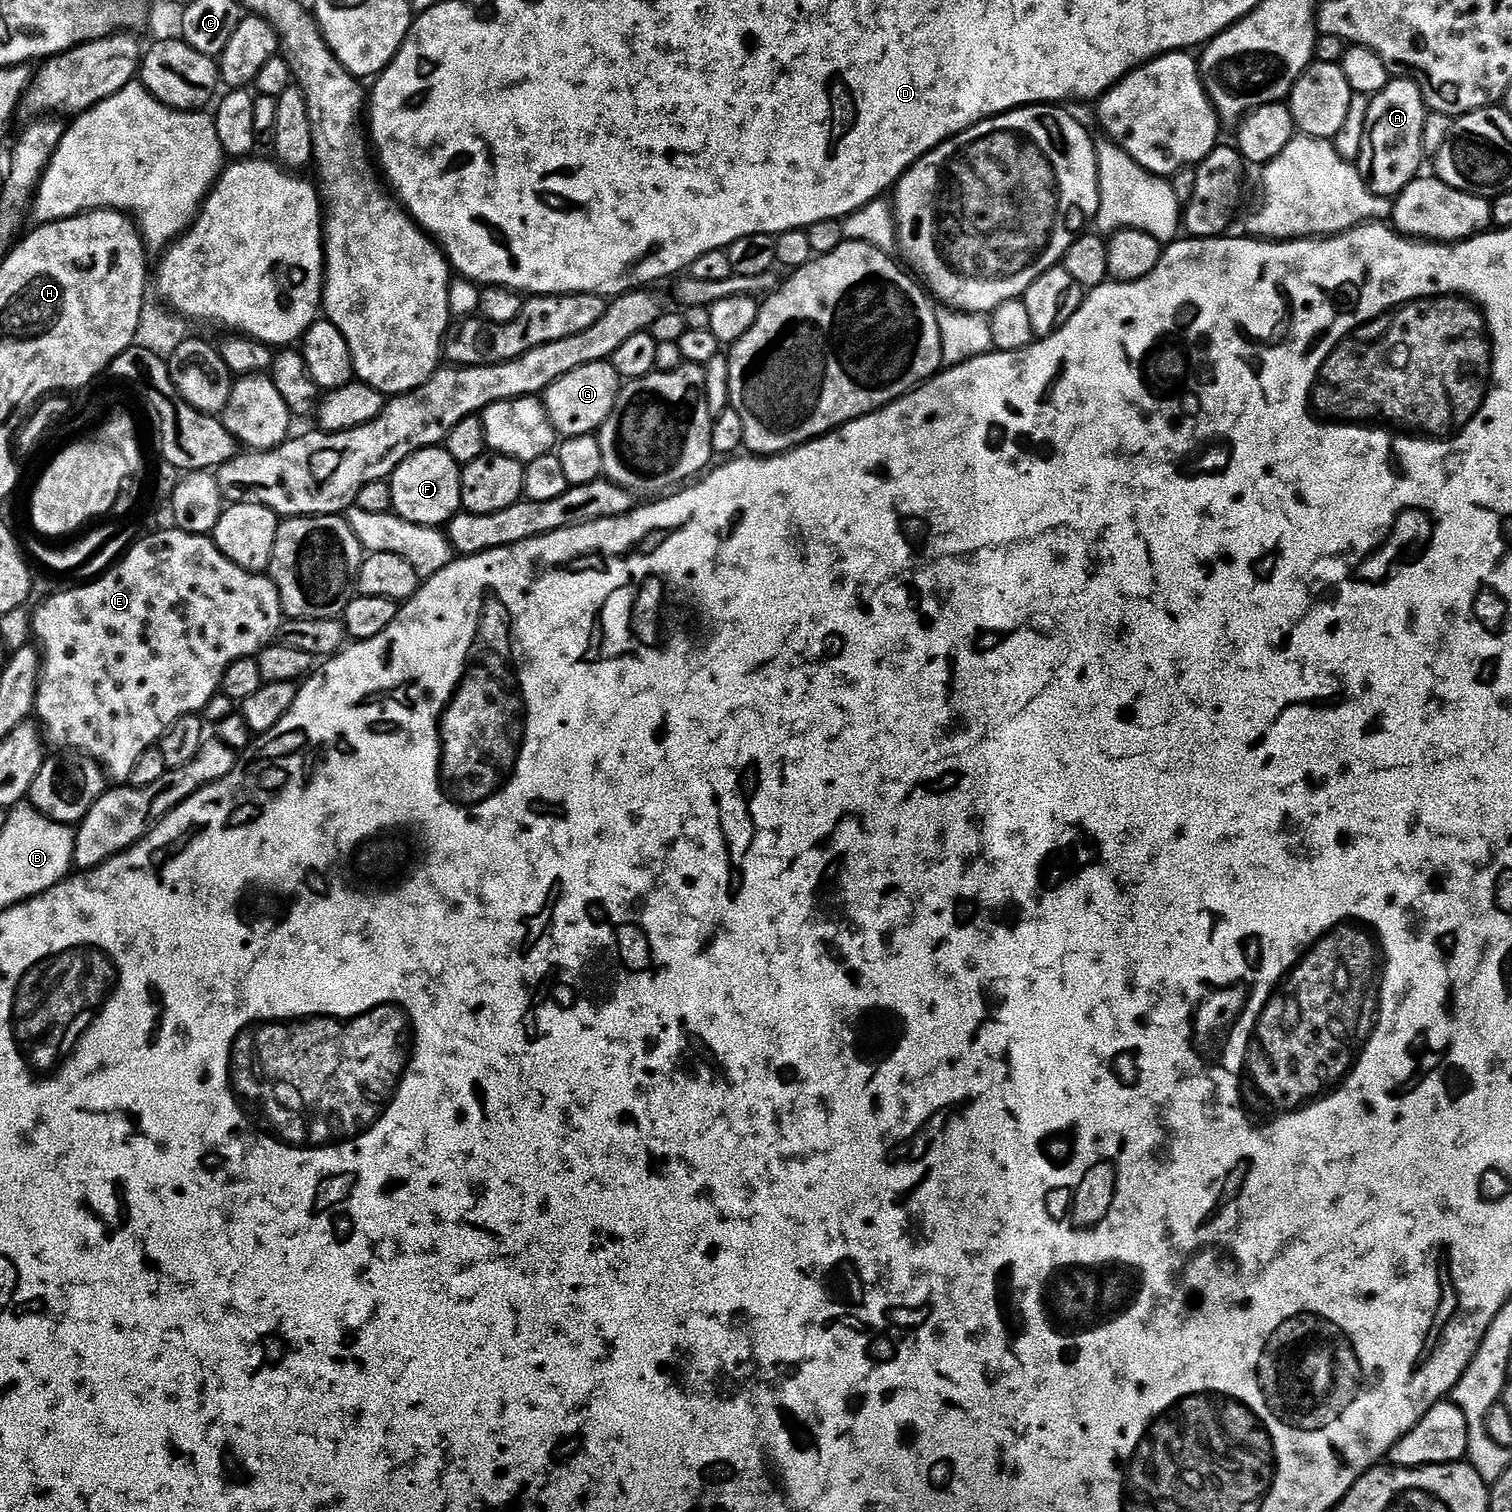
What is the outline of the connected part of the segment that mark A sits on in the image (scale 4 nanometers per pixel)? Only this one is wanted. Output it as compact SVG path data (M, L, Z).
M1412 78L1389 79L1388 85L1376 96L1369 99L1368 113L1366 114L1366 134L1362 138L1358 167L1360 177L1368 183L1369 190L1375 196L1395 198L1411 180L1417 179L1421 175L1420 163L1426 159L1424 143L1422 142L1425 115L1424 94L1420 90L1419 83Z

